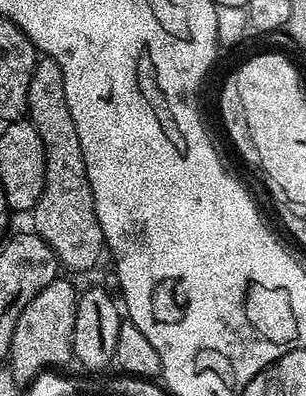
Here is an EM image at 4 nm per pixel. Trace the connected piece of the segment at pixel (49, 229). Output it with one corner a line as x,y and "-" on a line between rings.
42,55
31,74
31,86
27,90
29,110
27,119
35,126
39,138
43,138
45,151
45,185
39,202
31,213
32,231
51,246
57,256
57,263
62,269
70,268
73,272
85,272
106,251
105,235
99,226
99,218
95,214
95,198
91,190
91,182
87,178
87,170
83,162
83,146
79,146
79,134
75,130
75,122
71,118
71,110
67,110
67,94
63,90
63,70
59,70
59,62

